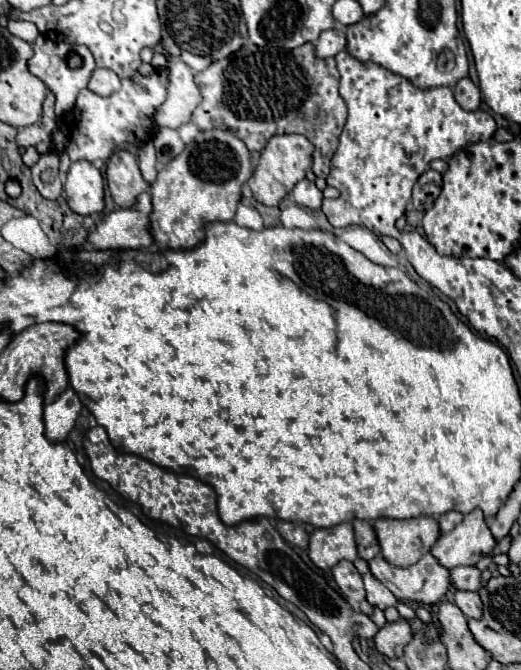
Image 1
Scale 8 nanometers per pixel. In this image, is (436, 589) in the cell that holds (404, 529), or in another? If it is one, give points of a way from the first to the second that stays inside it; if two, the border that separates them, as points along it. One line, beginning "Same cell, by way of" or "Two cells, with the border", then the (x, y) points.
Two cells, with the border (380, 554), (388, 564), (398, 568), (407, 568), (420, 560), (424, 554), (430, 553)

